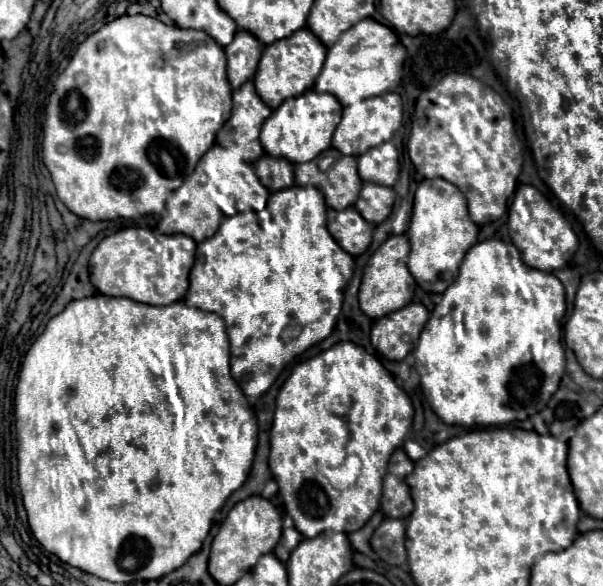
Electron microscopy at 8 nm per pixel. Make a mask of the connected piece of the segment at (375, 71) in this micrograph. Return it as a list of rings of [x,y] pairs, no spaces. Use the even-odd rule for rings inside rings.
[[[364,19],[344,31],[336,45],[328,49],[324,69],[316,79],[316,91],[334,95],[344,107],[368,97],[378,97],[398,85],[404,59],[406,47],[400,43],[396,33],[374,19]]]

